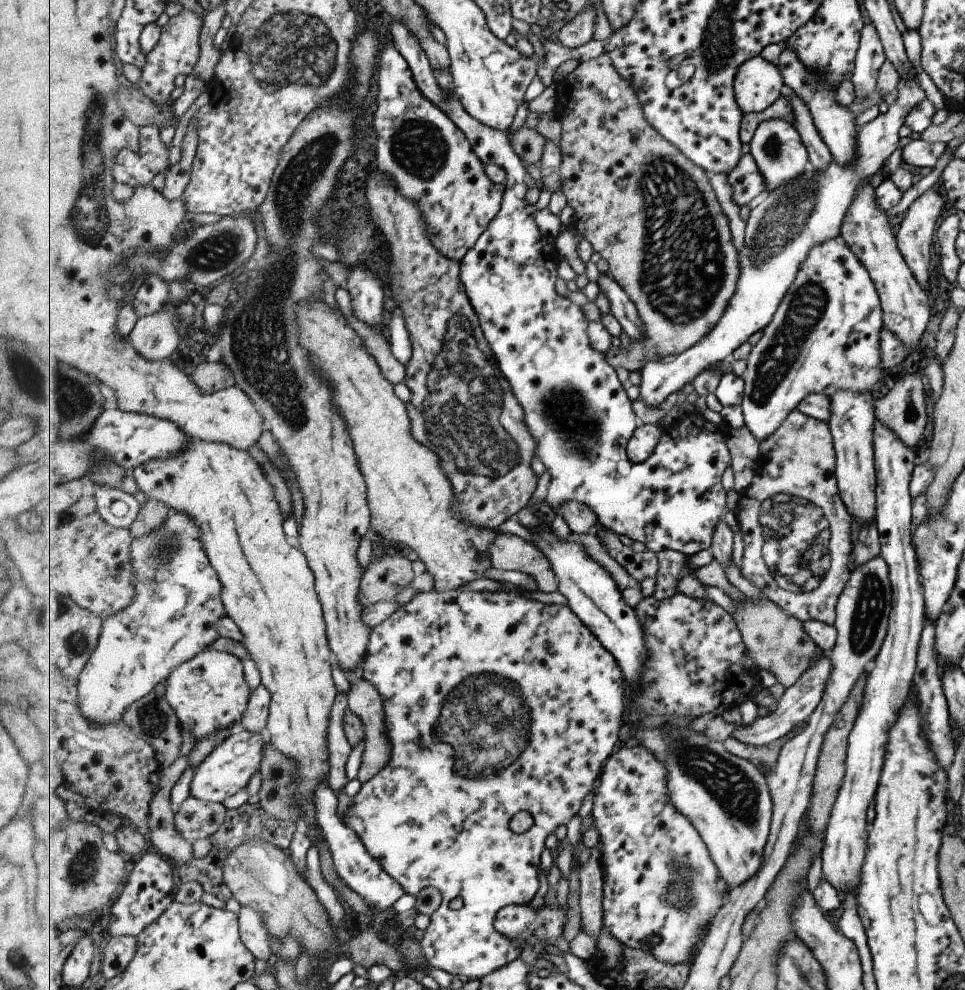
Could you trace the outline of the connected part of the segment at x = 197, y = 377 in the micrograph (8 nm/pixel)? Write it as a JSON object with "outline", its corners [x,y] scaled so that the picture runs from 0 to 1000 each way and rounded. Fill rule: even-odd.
{"outline":[[[211,365],[204,371],[199,382],[216,398],[222,398],[230,393],[247,390],[246,382],[242,380],[239,371],[230,365],[225,367]]]}

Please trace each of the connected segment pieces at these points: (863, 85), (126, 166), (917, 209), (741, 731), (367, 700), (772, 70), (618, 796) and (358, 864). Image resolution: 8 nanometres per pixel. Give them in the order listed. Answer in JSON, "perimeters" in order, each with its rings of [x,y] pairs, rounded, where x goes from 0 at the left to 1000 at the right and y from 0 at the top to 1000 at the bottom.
{"perimeters":[[[[903,21],[891,31],[886,71],[882,79],[887,97],[894,98],[907,91],[913,65],[918,60],[910,31]]],[[[155,126],[146,130],[144,143],[130,149],[121,158],[117,170],[119,182],[138,188],[140,191],[158,187],[166,174],[172,174],[176,168],[176,149],[168,143],[164,127]]],[[[968,189],[960,192],[938,212],[938,218],[928,231],[930,249],[935,261],[943,270],[948,282],[959,290],[962,283],[962,269],[964,269],[964,257],[966,257],[966,240],[968,240],[968,228],[974,220],[978,204]]],[[[860,660],[852,661],[852,664],[848,664],[847,668],[840,672],[840,675],[837,676],[831,687],[813,698],[812,704],[807,709],[806,716],[794,724],[785,724],[781,731],[769,731],[766,736],[760,739],[759,744],[772,752],[777,752],[777,754],[794,754],[794,752],[800,752],[800,749],[804,749],[804,747],[818,742],[833,727],[837,727],[837,723],[850,711],[856,690],[862,679],[862,674]]],[[[379,685],[365,692],[362,699],[362,710],[364,716],[376,725],[380,735],[379,758],[370,784],[370,787],[377,792],[383,790],[391,782],[396,781],[406,766],[405,745],[401,738],[401,710],[395,697]]],[[[789,56],[769,66],[763,80],[763,95],[773,115],[792,113],[818,94],[808,72],[806,66]]],[[[663,752],[660,755],[644,756],[629,770],[629,777],[626,778],[625,785],[623,786],[622,798],[617,800],[613,823],[616,826],[615,834],[621,838],[622,842],[620,857],[624,860],[626,875],[629,878],[626,906],[627,937],[640,949],[644,949],[647,956],[656,959],[667,959],[669,956],[674,959],[676,956],[677,964],[686,972],[704,975],[705,973],[717,972],[722,957],[727,957],[726,953],[731,952],[731,946],[735,944],[734,942],[741,927],[745,925],[747,917],[750,917],[753,911],[753,901],[746,895],[746,890],[750,888],[749,882],[738,865],[736,856],[730,848],[728,842],[721,836],[716,826],[713,826],[712,822],[709,822],[708,819],[699,814],[693,797],[692,785],[692,773],[685,766],[682,766],[669,753]]],[[[336,789],[331,797],[326,798],[326,811],[328,812],[330,830],[334,835],[335,843],[344,858],[348,877],[351,884],[380,909],[383,917],[390,921],[406,917],[419,903],[423,902],[421,897],[415,893],[411,887],[408,887],[396,874],[395,871],[385,865],[385,862],[379,857],[376,848],[371,841],[360,834],[358,826],[352,824],[352,806],[346,798],[346,795],[340,789]]]]}

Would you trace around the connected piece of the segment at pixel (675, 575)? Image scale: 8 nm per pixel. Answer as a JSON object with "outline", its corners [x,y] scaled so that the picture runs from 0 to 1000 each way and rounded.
{"outline":[[[690,555],[683,558],[683,565],[685,566],[685,577],[682,580],[682,592],[679,598],[679,603],[683,607],[687,607],[697,602],[703,598],[703,588],[709,582],[719,581],[721,576],[713,572],[715,563],[708,558]]]}

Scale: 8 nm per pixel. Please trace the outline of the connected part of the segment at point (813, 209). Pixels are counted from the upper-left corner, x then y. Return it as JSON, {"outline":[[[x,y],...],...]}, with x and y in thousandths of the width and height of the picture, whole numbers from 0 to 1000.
{"outline":[[[945,65],[944,68],[946,71],[939,78],[939,84],[933,78],[928,91],[928,103],[921,106],[919,113],[912,114],[906,121],[889,129],[889,159],[882,164],[882,167],[872,167],[863,162],[851,173],[840,174],[840,172],[835,172],[831,180],[816,184],[816,187],[812,187],[811,190],[802,191],[789,206],[780,207],[778,219],[774,224],[773,246],[766,256],[770,273],[769,280],[766,283],[765,295],[758,303],[758,307],[754,308],[749,323],[741,329],[741,332],[733,340],[728,341],[725,347],[704,358],[698,363],[672,364],[665,375],[666,385],[663,390],[663,402],[669,408],[676,412],[686,412],[685,410],[692,404],[692,400],[696,400],[698,396],[707,396],[707,392],[717,388],[730,374],[740,371],[742,367],[751,366],[754,360],[761,360],[768,349],[775,347],[775,343],[783,335],[791,335],[799,327],[803,317],[807,315],[808,308],[816,300],[817,294],[824,288],[825,282],[832,272],[832,267],[837,263],[837,256],[846,247],[865,241],[872,236],[876,214],[879,214],[879,209],[885,202],[888,192],[915,170],[920,163],[920,159],[924,158],[924,154],[932,148],[932,131],[938,125],[939,114],[946,107],[949,107],[949,104],[955,103],[960,99],[960,94],[950,85],[949,73]]]}

